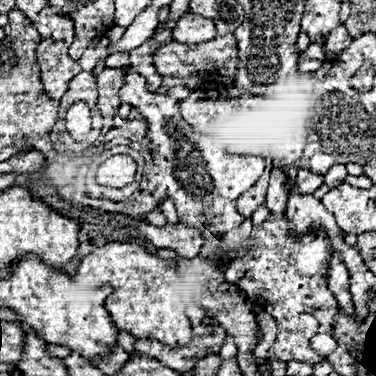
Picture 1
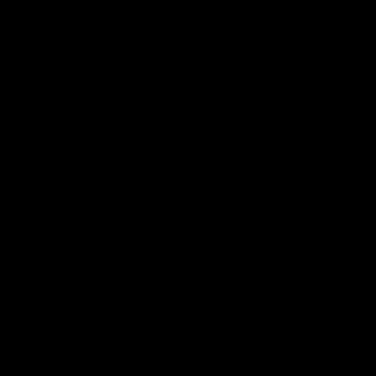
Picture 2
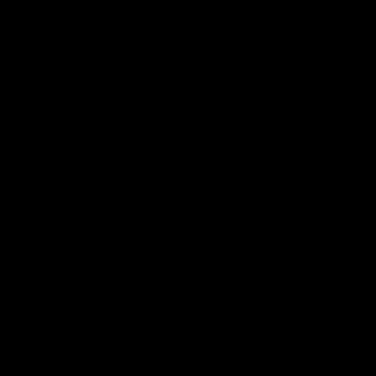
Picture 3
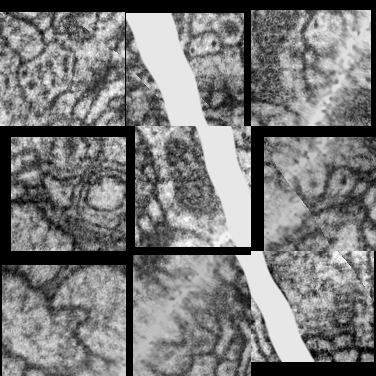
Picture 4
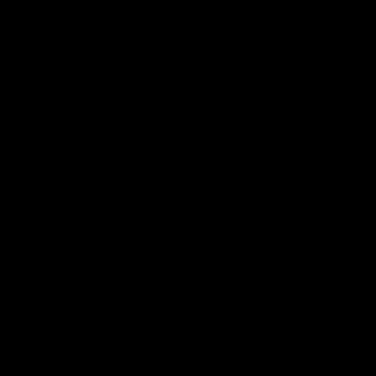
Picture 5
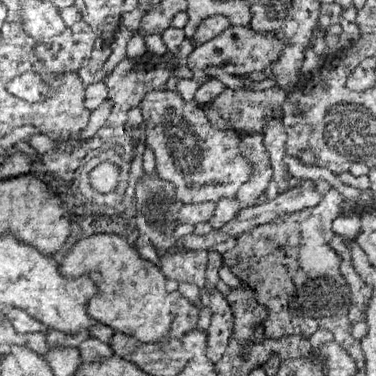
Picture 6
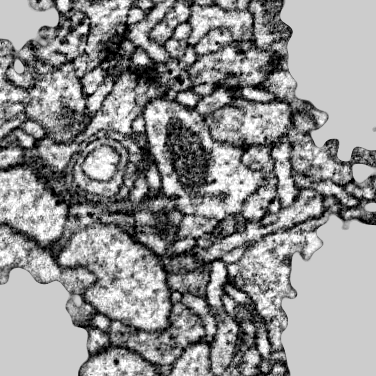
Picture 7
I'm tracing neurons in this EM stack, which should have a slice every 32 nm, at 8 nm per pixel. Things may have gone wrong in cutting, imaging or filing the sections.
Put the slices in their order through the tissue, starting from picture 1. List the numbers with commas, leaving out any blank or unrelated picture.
1, 4, 7, 6

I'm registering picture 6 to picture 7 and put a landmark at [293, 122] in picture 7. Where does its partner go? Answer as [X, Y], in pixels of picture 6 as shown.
[289, 110]

